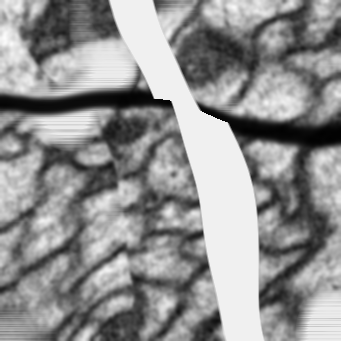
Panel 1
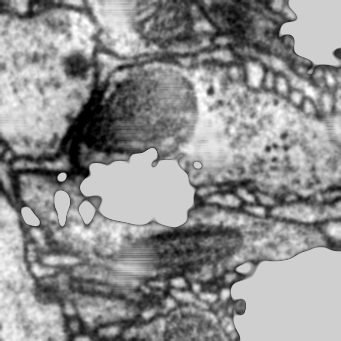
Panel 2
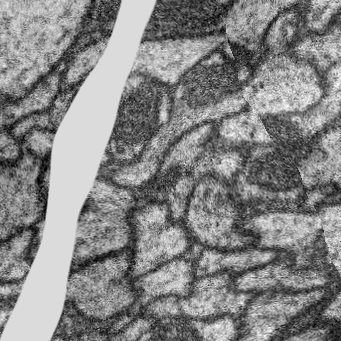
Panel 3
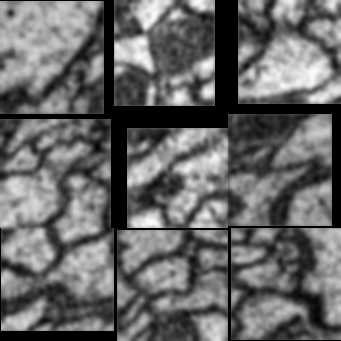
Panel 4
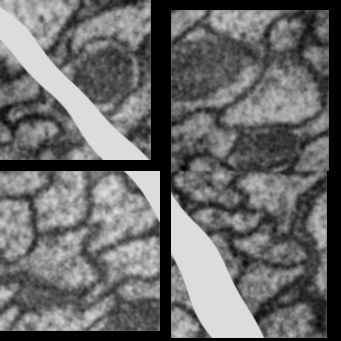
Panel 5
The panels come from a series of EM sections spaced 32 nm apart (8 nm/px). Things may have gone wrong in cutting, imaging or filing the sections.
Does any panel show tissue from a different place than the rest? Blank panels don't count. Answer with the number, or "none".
2

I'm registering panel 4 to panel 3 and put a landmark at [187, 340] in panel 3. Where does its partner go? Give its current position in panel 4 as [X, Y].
[182, 336]

